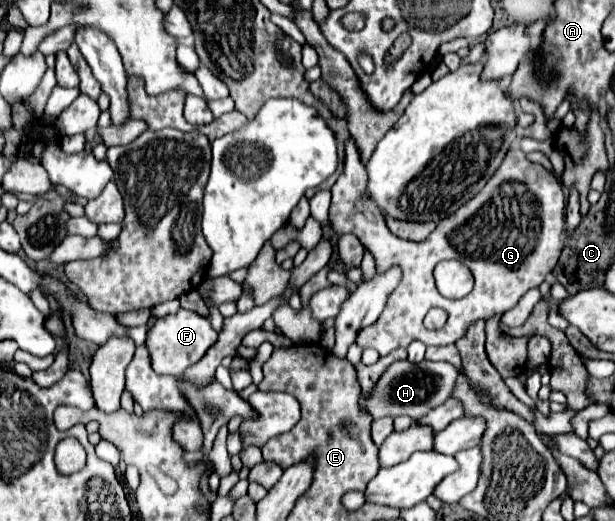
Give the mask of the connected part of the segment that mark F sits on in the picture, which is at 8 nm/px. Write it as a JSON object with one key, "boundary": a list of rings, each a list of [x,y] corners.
{"boundary":[[[179,310],[177,314],[169,314],[163,318],[157,318],[153,328],[147,332],[147,350],[149,358],[153,362],[153,370],[157,374],[169,374],[169,376],[181,376],[189,366],[199,362],[203,354],[217,342],[217,332],[211,328],[209,320],[191,312],[191,310]]]}

